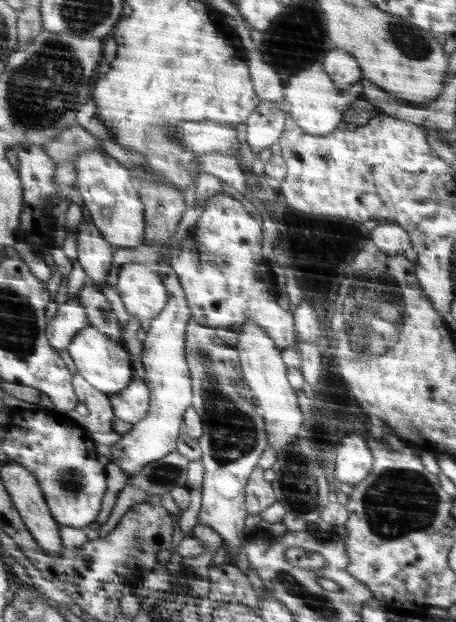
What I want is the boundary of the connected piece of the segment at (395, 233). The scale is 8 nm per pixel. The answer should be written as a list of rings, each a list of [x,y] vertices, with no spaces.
[[[382,221],[378,226],[371,230],[370,243],[379,247],[381,251],[388,255],[405,253],[410,249],[412,239],[408,231],[404,230],[398,223],[392,221]]]

